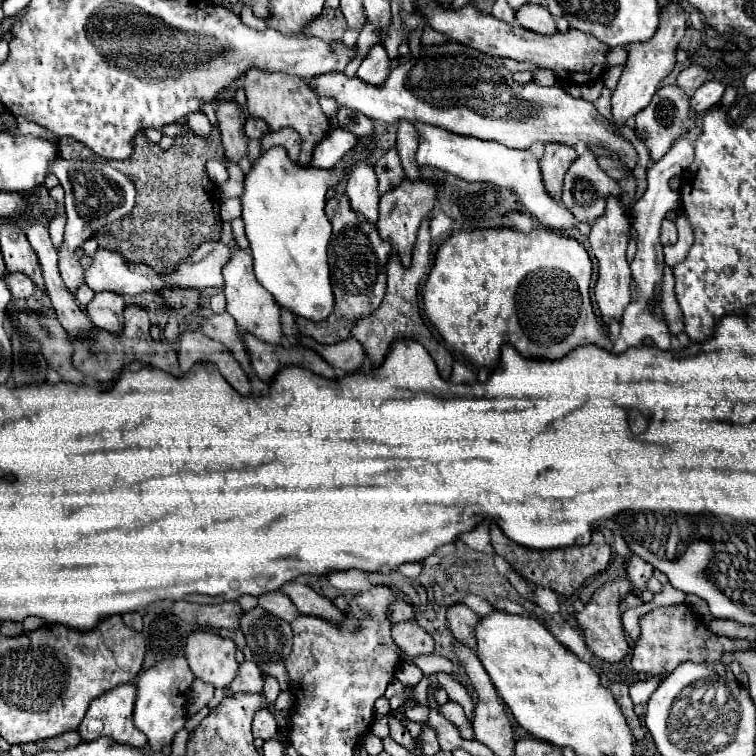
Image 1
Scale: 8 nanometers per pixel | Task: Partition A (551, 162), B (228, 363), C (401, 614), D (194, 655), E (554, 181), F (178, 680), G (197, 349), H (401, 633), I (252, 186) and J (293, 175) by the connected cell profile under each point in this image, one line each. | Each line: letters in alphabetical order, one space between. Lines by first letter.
A E
B G
C
D
F
H
I J

